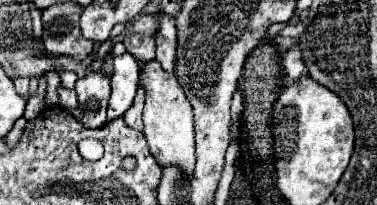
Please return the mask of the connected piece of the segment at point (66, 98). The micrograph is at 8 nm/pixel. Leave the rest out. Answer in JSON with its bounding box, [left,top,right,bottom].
[58,85,80,121]

